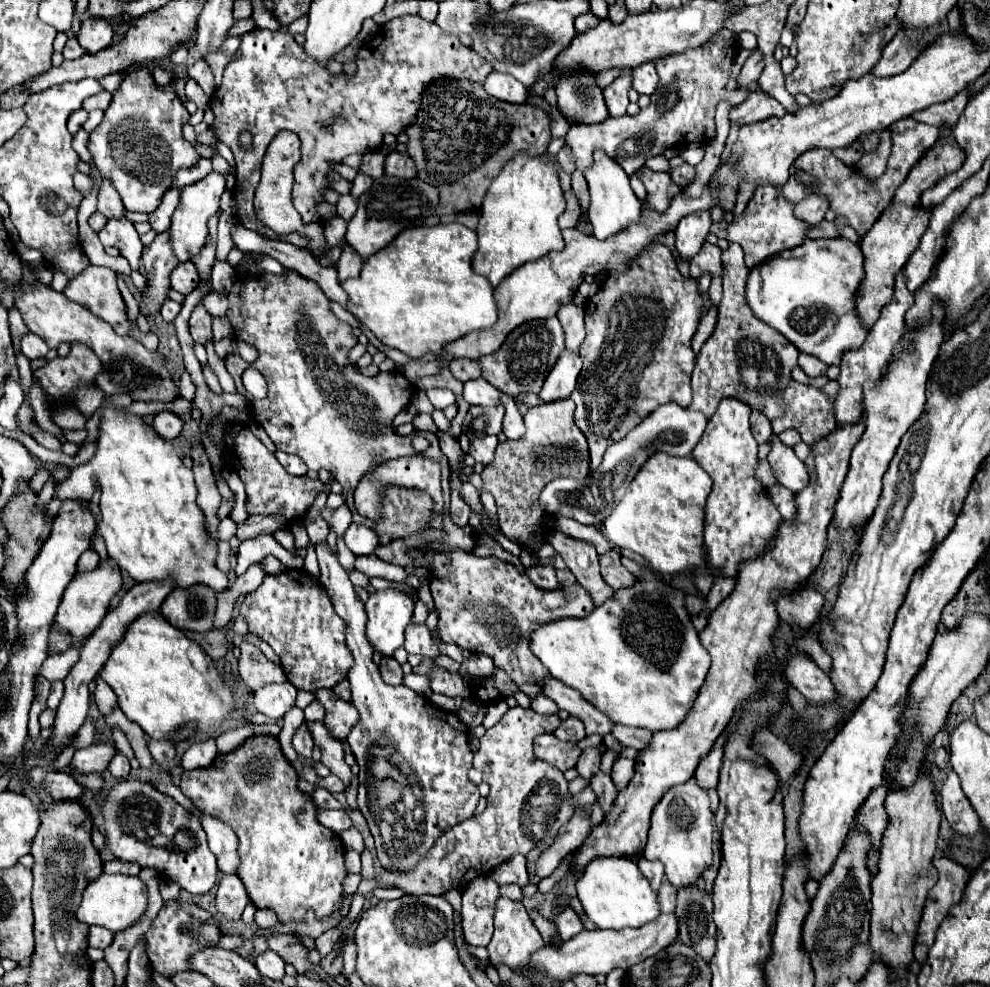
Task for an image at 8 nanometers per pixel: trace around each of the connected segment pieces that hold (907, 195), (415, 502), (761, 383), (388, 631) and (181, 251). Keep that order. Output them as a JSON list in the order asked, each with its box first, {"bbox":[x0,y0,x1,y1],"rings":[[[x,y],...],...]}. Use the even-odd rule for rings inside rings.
[{"bbox":[854,130,964,328],"rings":[[[944,130],[944,136],[940,136],[938,142],[910,170],[904,184],[896,190],[890,206],[882,212],[878,222],[860,240],[866,276],[854,294],[854,302],[856,302],[856,310],[858,310],[858,316],[864,324],[864,328],[872,328],[880,316],[882,306],[890,302],[892,292],[894,292],[894,278],[904,268],[908,256],[918,246],[918,240],[922,238],[926,224],[930,222],[930,212],[920,206],[920,194],[928,188],[932,188],[942,176],[958,170],[962,166],[962,162],[964,162],[964,152],[958,148],[958,144],[954,144],[952,132]]]},{"bbox":[374,488,432,544],"rings":[[[390,488],[384,496],[382,522],[374,532],[378,532],[380,544],[390,544],[394,538],[404,538],[408,534],[424,528],[432,514],[432,500],[420,490]]]},{"bbox":[692,244,800,420],"rings":[[[730,244],[728,250],[722,252],[722,280],[724,280],[724,294],[722,294],[722,302],[718,304],[718,322],[716,328],[712,332],[712,336],[704,342],[700,354],[698,354],[698,362],[696,368],[692,372],[692,410],[700,410],[704,412],[708,418],[716,412],[718,404],[722,398],[738,398],[744,404],[748,404],[752,410],[762,412],[766,418],[776,420],[784,416],[784,390],[786,386],[792,382],[792,370],[798,366],[798,356],[800,352],[784,338],[780,336],[780,332],[776,332],[774,328],[766,326],[764,322],[760,322],[752,310],[746,304],[744,298],[744,286],[746,286],[746,278],[748,278],[748,266],[744,264],[744,252],[740,244]]]},{"bbox":[366,590,414,656],"rings":[[[376,590],[366,602],[366,636],[374,650],[392,656],[404,644],[404,628],[414,614],[414,600],[398,590]]]},{"bbox":[170,172,226,262],"rings":[[[210,172],[204,180],[184,186],[180,194],[180,206],[176,208],[170,224],[170,246],[178,258],[178,262],[188,262],[192,256],[202,252],[206,240],[208,240],[208,220],[218,214],[220,210],[220,196],[226,190],[226,180],[218,172]]]}]

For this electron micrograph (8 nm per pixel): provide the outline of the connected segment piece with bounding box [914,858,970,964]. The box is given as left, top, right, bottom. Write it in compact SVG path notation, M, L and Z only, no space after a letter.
M934 858L934 866L938 868L940 878L926 896L922 920L918 924L918 942L914 946L914 956L920 964L926 960L928 948L934 944L934 936L942 920L950 908L960 902L964 886L970 878L970 872L964 866L948 858Z

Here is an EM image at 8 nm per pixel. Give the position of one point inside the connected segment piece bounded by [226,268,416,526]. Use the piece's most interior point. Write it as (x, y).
(330, 415)

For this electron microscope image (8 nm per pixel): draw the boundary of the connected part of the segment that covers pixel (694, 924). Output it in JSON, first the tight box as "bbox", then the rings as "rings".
{"bbox":[676,884,716,962],"rings":[[[696,884],[678,890],[676,898],[678,938],[694,948],[706,962],[714,956],[716,926],[712,922],[712,898]]]}

